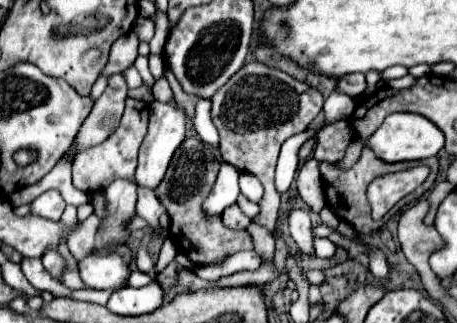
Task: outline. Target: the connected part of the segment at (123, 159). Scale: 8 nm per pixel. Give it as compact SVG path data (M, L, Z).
M127 98L125 112L123 112L123 118L121 118L121 124L117 126L117 130L101 144L97 144L93 148L85 148L85 152L79 152L75 156L73 184L83 192L93 194L93 192L107 188L117 178L131 180L135 176L135 168L137 168L139 146L147 134L147 120L149 120L149 104L141 102L141 100Z

